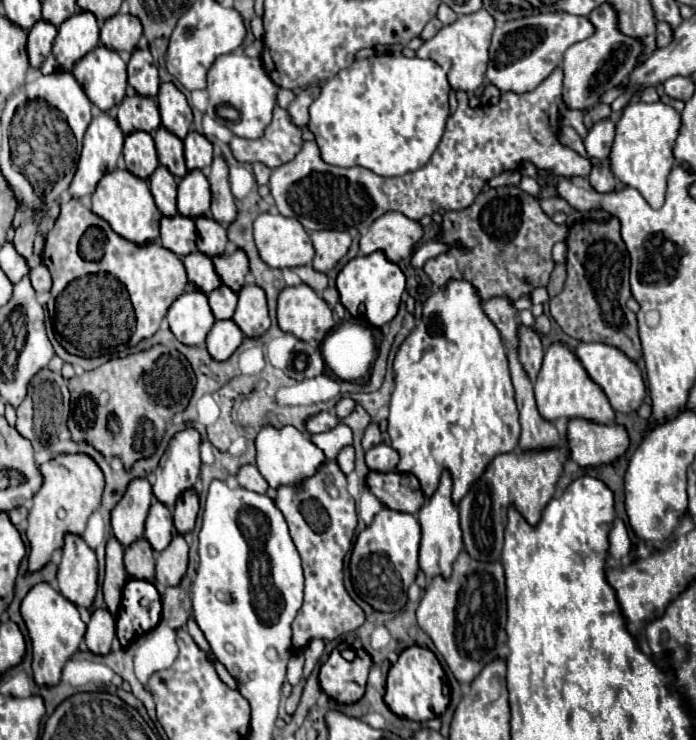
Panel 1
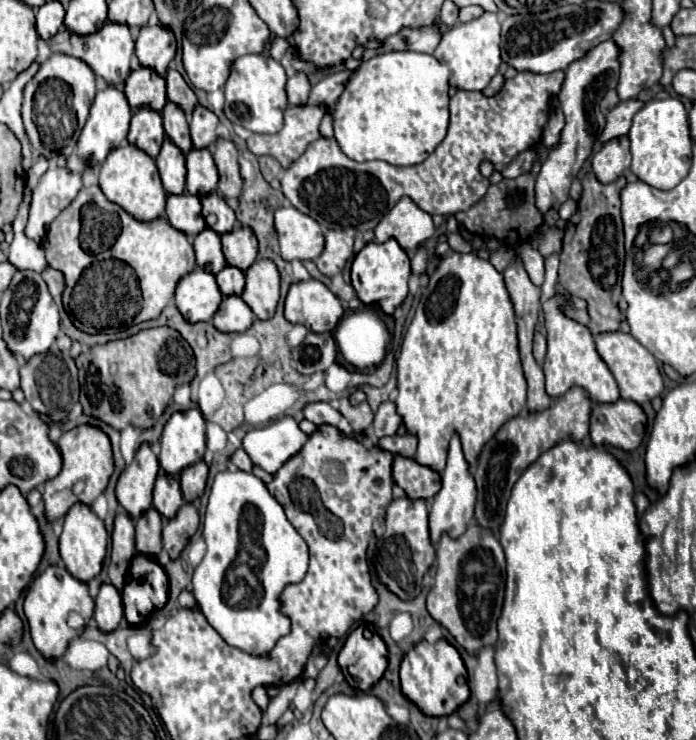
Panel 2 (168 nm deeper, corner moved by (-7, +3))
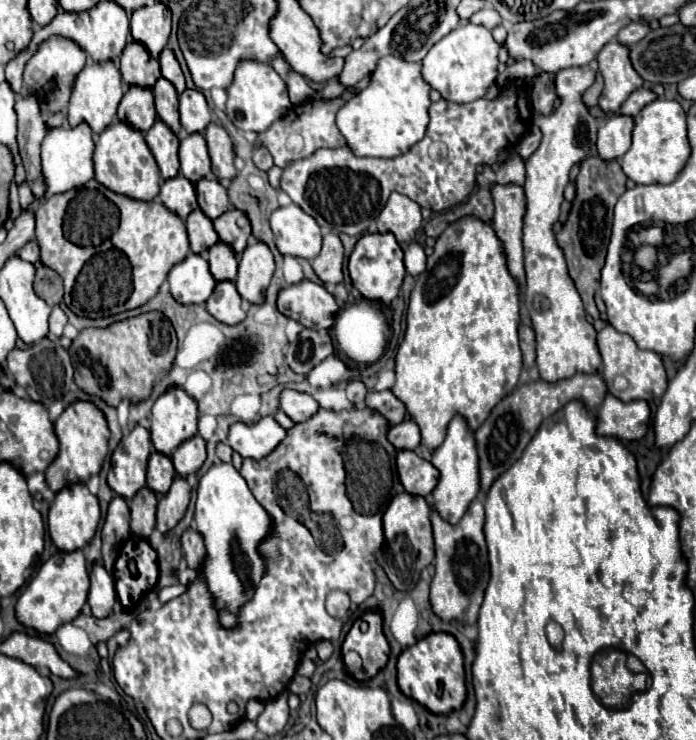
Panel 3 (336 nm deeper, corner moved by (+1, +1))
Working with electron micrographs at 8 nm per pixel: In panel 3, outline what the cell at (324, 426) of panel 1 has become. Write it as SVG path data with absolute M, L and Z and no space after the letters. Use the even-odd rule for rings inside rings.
M282 390L280 394L280 410L286 412L286 416L292 422L304 422L308 420L316 410L318 410L318 402L306 394L306 392L298 392L298 390Z

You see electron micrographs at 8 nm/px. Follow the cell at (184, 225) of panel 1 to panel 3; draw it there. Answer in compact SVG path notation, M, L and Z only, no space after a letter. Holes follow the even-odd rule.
M174 176L172 180L164 180L160 188L160 200L166 208L176 212L180 218L186 218L192 210L198 208L196 204L196 188L184 176Z

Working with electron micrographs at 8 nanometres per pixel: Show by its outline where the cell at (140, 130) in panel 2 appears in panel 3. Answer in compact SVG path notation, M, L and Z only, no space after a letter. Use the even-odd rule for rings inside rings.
M128 88L118 106L118 120L130 122L134 128L146 132L156 122L152 90L150 88Z

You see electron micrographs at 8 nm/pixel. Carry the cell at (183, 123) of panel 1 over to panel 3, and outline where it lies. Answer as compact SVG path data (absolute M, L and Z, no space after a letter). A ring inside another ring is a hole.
M166 46L164 52L158 56L158 60L160 60L162 76L168 78L168 80L176 86L178 92L184 92L184 88L186 88L186 84L184 84L184 74L182 74L182 68L180 68L180 64L178 64L174 52Z

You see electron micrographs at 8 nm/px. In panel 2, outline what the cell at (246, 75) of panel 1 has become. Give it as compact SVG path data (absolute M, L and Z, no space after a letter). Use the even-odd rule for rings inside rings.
M246 54L234 60L230 76L224 84L226 104L224 114L230 122L244 126L256 134L276 134L282 128L282 112L288 106L286 100L286 70L280 62L262 54Z

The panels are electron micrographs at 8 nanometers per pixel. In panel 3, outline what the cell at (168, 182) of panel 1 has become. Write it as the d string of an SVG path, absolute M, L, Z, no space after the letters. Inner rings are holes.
M160 120L146 132L146 142L158 162L162 178L174 178L178 174L178 136Z

